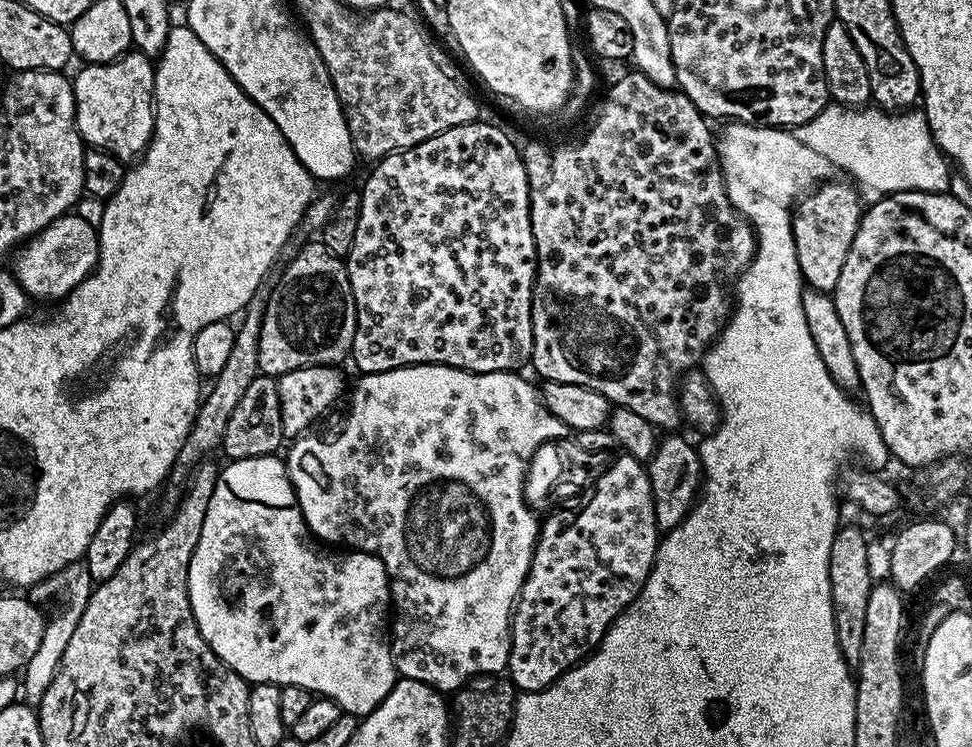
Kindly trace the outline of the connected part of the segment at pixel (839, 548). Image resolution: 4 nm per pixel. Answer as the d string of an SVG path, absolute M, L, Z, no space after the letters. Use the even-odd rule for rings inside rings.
M846 524L837 527L834 542L830 546L830 602L834 610L838 646L849 669L856 670L862 658L862 638L866 638L866 602L870 602L874 579L872 560L868 557L868 540L863 530Z

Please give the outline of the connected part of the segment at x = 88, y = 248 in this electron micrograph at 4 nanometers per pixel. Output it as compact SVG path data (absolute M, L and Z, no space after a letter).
M76 215L60 216L50 222L50 226L43 228L15 253L16 261L14 256L10 268L29 297L63 301L96 267L96 259L100 256L100 234L97 225L93 221L91 224L84 216Z

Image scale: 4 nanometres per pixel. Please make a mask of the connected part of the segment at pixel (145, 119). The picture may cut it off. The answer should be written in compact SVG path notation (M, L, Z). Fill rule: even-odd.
M129 50L114 62L84 64L81 69L72 80L80 137L85 145L100 148L119 160L135 161L151 142L156 121L156 69L153 61L138 51Z

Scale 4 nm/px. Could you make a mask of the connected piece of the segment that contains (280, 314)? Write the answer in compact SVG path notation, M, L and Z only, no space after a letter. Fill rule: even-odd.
M321 242L308 244L284 268L280 281L271 285L258 338L258 366L266 376L279 378L290 370L319 364L339 365L349 359L356 303L350 286L347 263Z

